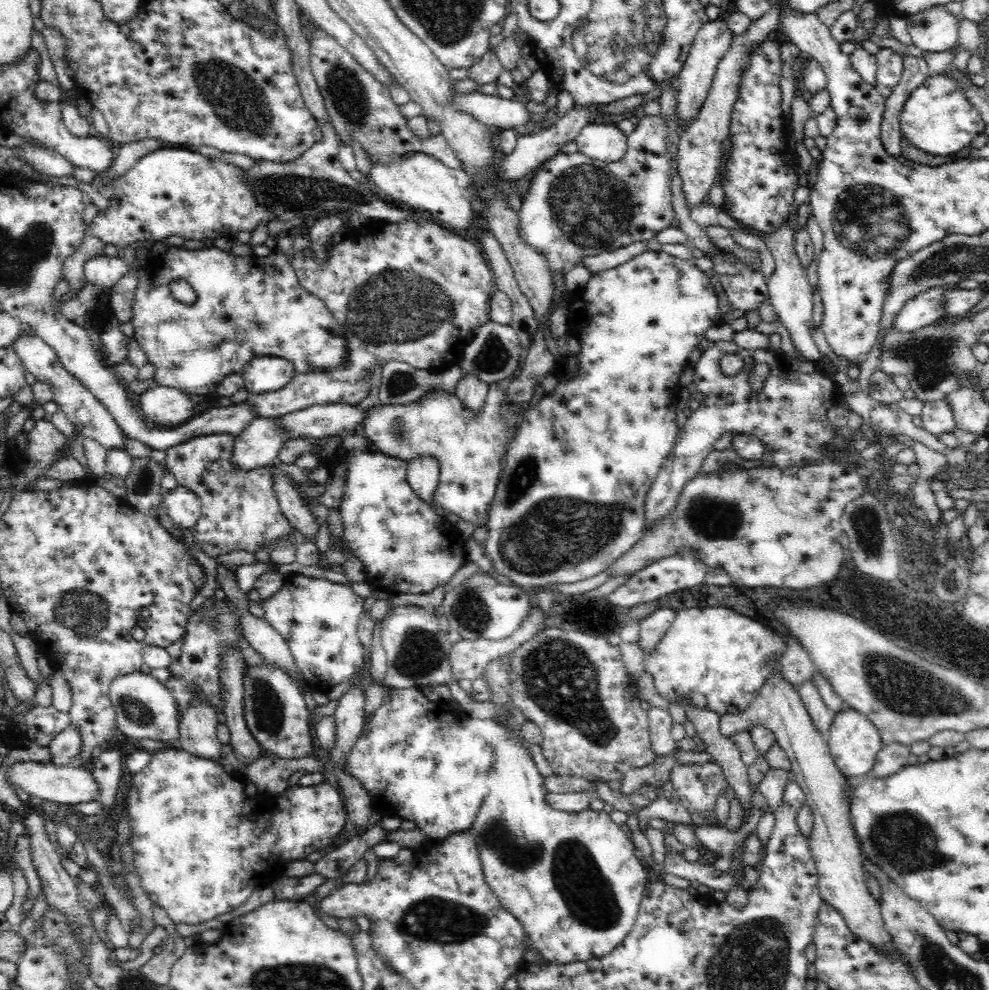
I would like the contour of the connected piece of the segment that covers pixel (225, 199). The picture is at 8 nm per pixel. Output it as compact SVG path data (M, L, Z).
M164 146L156 150L151 150L140 156L140 159L138 159L132 167L118 177L118 180L114 184L114 188L107 192L105 196L106 200L109 202L108 206L105 210L98 210L97 215L91 220L91 223L88 226L88 231L91 236L97 238L100 242L103 242L104 244L116 244L120 249L123 246L126 246L126 244L132 244L139 241L151 241L153 243L161 241L167 236L172 236L172 234L178 234L178 236L182 236L184 239L191 238L192 240L198 240L200 238L210 238L211 240L215 240L224 235L232 236L239 230L252 232L257 224L268 224L268 222L271 221L271 214L261 206L257 205L257 202L253 199L254 195L250 193L250 187L246 187L246 182L242 182L241 172L239 172L238 167L222 163L220 160L204 157L203 155L200 155L197 150L190 151L178 146Z

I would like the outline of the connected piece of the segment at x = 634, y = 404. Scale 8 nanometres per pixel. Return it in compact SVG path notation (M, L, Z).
M648 248L620 266L590 274L587 283L577 293L571 293L568 299L570 304L566 307L571 316L571 332L580 345L579 351L574 354L577 360L577 373L566 376L565 373L561 374L558 371L559 384L554 390L546 394L539 404L527 405L524 408L520 423L507 446L504 470L501 470L495 495L489 504L488 520L485 525L488 536L482 543L484 554L490 560L489 573L494 576L500 574L513 584L533 590L550 584L570 584L586 580L606 570L613 561L620 558L642 538L647 526L645 513L647 492L674 449L679 434L676 410L679 408L678 400L683 390L680 376L684 369L691 365L688 358L690 352L699 347L698 343L704 338L706 330L714 326L718 314L717 293L705 272L664 251L653 251Z

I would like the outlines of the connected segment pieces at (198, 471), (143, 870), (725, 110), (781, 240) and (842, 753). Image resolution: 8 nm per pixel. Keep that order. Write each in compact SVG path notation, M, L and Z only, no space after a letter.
M206 434L196 436L176 446L170 446L170 449L166 450L165 464L176 477L178 485L192 489L202 501L200 519L191 530L200 548L208 556L214 558L219 554L232 550L248 550L248 552L252 552L260 544L267 547L272 542L272 539L282 536L289 536L290 538L292 532L292 526L281 513L277 498L270 488L270 466L250 473L234 471L234 467L230 465L230 454L232 454L232 448L234 448L234 441L230 434Z
M178 747L152 752L152 758L149 760L148 766L133 776L133 789L129 796L128 810L131 818L131 844L134 850L136 872L140 873L142 886L152 903L162 907L175 924L198 925L221 914L234 911L242 906L260 885L268 882L273 883L284 876L285 864L294 860L302 861L307 854L315 850L324 852L334 847L328 843L330 841L336 842L341 834L340 832L344 830L344 806L339 790L326 780L311 786L298 784L277 796L269 796L266 799L259 797L259 795L255 799L249 799L243 793L245 785L242 777L226 773L220 763L212 762L206 758L198 758Z
M771 6L770 12L753 21L744 34L734 36L730 51L717 64L711 88L697 117L689 124L678 140L675 156L676 170L682 183L684 202L689 210L700 206L700 204L706 204L706 197L709 196L709 191L717 182L716 176L720 163L720 152L722 152L722 142L727 138L729 116L732 105L737 99L737 86L743 71L744 58L756 44L764 42L764 38L769 37L770 30L778 30L778 25L779 6Z
M782 224L782 227L774 233L770 233L769 237L761 237L775 260L775 271L771 276L766 278L769 294L768 299L772 306L774 306L782 326L786 328L794 350L808 362L817 363L821 353L814 344L812 334L810 333L812 308L814 308L814 304L812 303L813 292L811 291L810 285L808 285L806 272L803 271L798 257L796 257L792 239L793 232L794 229L790 229Z
M846 706L836 712L829 728L827 740L830 756L846 778L868 774L874 764L876 753L882 746L878 731L868 717Z

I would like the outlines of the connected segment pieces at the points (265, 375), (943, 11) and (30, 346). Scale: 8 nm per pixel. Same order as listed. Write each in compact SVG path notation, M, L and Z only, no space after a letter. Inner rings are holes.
M277 356L253 358L241 372L249 394L272 393L287 386L295 375L293 364Z
M932 5L906 19L914 45L924 52L943 52L958 45L961 20L945 5Z
M23 327L10 345L12 350L18 355L18 358L24 363L25 370L32 372L37 381L49 381L52 383L54 386L53 401L58 403L60 410L66 415L72 425L76 426L76 430L80 430L85 437L98 441L108 451L118 450L118 448L126 450L122 441L122 431L118 429L117 423L113 420L110 412L78 379L73 377L63 367L56 351L46 344L42 337L36 333L28 333L28 329Z

